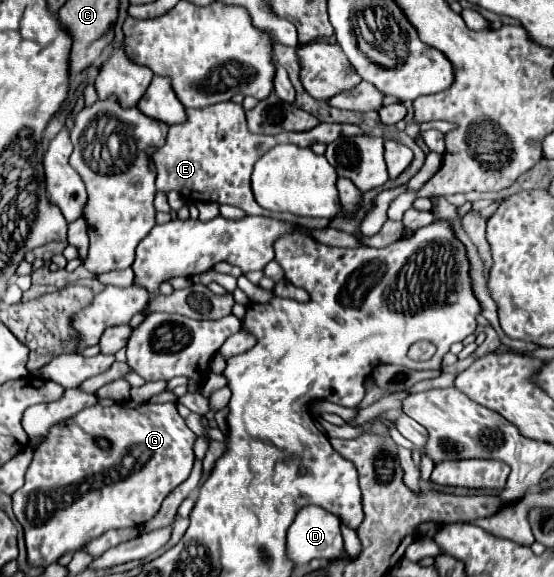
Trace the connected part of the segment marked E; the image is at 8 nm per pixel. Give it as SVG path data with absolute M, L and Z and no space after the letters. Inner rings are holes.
M225 101L203 109L185 109L187 119L169 127L167 143L153 153L153 163L157 167L157 189L159 191L179 191L191 201L217 201L243 209L247 215L269 215L279 221L293 225L303 225L309 229L329 227L327 219L295 217L287 213L271 213L257 205L251 191L251 173L255 161L265 155L271 147L279 143L295 143L299 147L311 147L315 143L329 145L339 137L365 135L359 125L351 123L319 123L311 131L303 133L279 133L279 135L255 135L247 129L245 111L241 105Z

